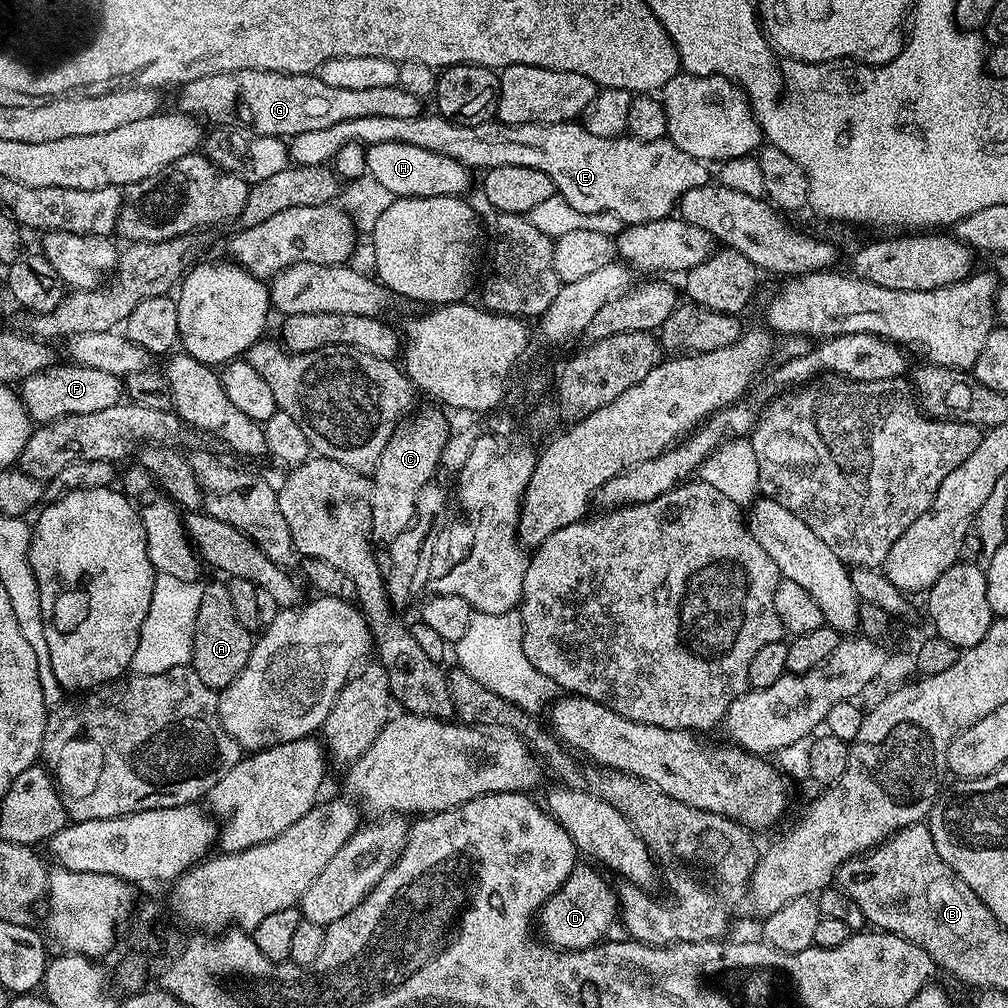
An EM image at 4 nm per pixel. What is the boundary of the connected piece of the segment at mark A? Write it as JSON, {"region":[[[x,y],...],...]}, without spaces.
{"region":[[[227,583],[204,584],[202,606],[198,606],[198,618],[194,626],[194,646],[190,667],[206,682],[206,686],[214,689],[225,688],[242,674],[246,662],[250,662],[250,654],[254,643],[253,633],[242,622],[238,622],[238,614],[234,614],[234,606],[230,602]]]}

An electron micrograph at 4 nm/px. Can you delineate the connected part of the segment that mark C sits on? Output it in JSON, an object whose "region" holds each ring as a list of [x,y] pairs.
{"region":[[[424,408],[417,420],[409,419],[401,423],[390,442],[386,444],[386,450],[378,458],[376,469],[370,473],[372,538],[377,545],[392,544],[394,538],[398,538],[398,534],[402,534],[402,530],[408,528],[414,516],[414,506],[418,502],[418,490],[433,483],[435,476],[432,475],[435,474],[436,468],[438,472],[441,467],[450,427],[448,428],[447,418],[439,412],[441,409],[436,408]]]}

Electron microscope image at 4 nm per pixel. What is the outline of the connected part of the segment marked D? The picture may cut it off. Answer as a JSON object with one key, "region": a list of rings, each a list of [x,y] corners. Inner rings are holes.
{"region":[[[583,866],[573,868],[566,882],[540,907],[538,932],[551,947],[579,952],[581,948],[601,943],[609,935],[608,927],[618,916],[618,896],[604,881],[605,873],[600,872]]]}

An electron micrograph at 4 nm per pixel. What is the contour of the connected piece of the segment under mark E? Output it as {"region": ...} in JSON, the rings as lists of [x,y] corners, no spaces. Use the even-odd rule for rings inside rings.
{"region":[[[421,114],[414,118],[354,118],[350,122],[338,122],[338,126],[326,126],[326,130],[310,130],[306,134],[291,137],[288,144],[288,155],[293,165],[301,168],[327,165],[338,150],[347,144],[369,146],[374,143],[400,142],[434,151],[438,155],[448,156],[462,163],[469,170],[487,170],[494,166],[530,166],[530,170],[542,170],[550,182],[554,182],[556,191],[574,206],[574,210],[583,212],[585,217],[592,218],[595,212],[609,212],[617,216],[621,225],[645,224],[651,220],[662,220],[671,217],[677,211],[682,194],[694,190],[694,186],[709,183],[709,165],[698,158],[690,158],[684,150],[678,150],[671,140],[665,138],[652,142],[633,140],[625,134],[614,138],[598,138],[590,134],[583,123],[567,124],[501,124],[495,119],[483,120],[481,124],[455,124],[445,120],[439,114]]]}

